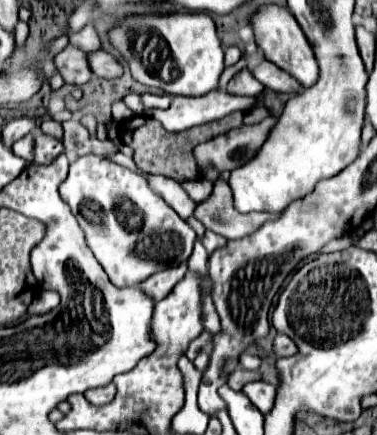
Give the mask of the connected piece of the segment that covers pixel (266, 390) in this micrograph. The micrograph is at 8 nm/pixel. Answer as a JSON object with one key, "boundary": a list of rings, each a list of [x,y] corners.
{"boundary":[[[254,381],[254,383],[246,385],[242,391],[246,393],[246,397],[248,397],[264,415],[268,415],[270,409],[274,407],[276,389],[274,389],[270,383],[266,383],[266,381]]]}

